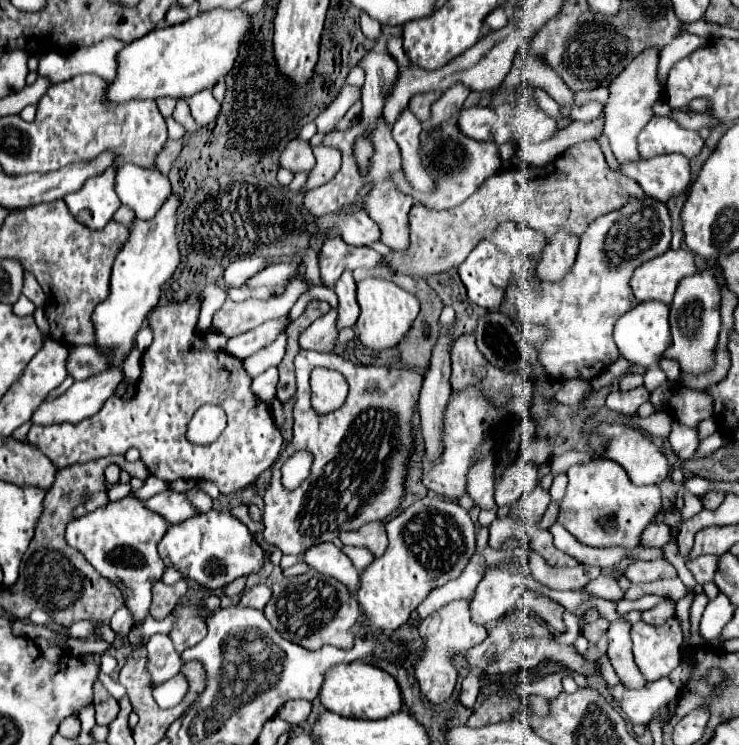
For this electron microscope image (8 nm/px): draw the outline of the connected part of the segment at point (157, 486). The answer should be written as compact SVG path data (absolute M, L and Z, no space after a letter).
M147 476L147 480L143 482L143 486L139 490L131 490L131 496L139 498L139 500L147 500L149 496L153 496L153 494L157 494L161 490L167 490L167 488L169 488L167 482L157 480L155 476Z

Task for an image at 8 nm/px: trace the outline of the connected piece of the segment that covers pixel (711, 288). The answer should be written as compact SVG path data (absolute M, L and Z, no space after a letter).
M705 268L695 272L693 276L687 276L679 282L679 288L675 292L675 300L671 304L671 348L663 352L663 358L679 360L681 370L689 374L701 374L707 372L713 366L713 350L717 346L719 330L721 330L721 284L715 276L715 268Z

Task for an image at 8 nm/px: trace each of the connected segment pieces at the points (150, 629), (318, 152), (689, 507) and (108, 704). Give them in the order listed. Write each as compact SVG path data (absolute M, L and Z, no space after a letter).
M151 616L143 622L143 626L141 626L141 636L145 636L145 638L151 638L153 634L157 634L157 632L163 632L163 634L167 634L169 630L171 630L171 626L173 626L173 620L171 620L173 616L167 616L163 622L157 622L157 620L153 620Z
M319 144L319 146L313 148L313 154L317 158L317 164L311 170L309 180L307 180L305 188L303 188L303 192L311 190L311 188L317 188L317 186L321 186L325 182L329 182L335 176L335 172L339 170L339 164L341 164L341 154L339 154L337 148Z
M686 490L684 494L684 506L680 512L681 519L685 521L701 512L701 510L703 510L703 505L700 499Z
M97 680L93 684L93 702L95 702L95 710L97 710L97 724L109 724L111 720L115 720L117 712L119 712L119 704L117 700L103 688L103 684Z

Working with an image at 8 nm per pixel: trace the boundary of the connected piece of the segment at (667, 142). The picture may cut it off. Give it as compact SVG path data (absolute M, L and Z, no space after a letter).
M653 116L647 126L641 130L637 148L643 158L653 158L659 154L685 154L687 158L693 158L703 148L703 138L695 130L681 128L673 118L669 116Z

